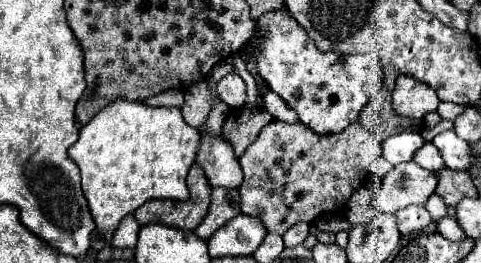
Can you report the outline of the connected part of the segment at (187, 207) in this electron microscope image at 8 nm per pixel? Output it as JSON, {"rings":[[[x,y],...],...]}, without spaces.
{"rings":[[[194,164],[188,172],[188,190],[190,196],[186,202],[170,202],[170,200],[154,200],[142,204],[134,216],[140,226],[160,222],[166,226],[194,230],[202,218],[208,214],[210,206],[210,184],[202,174],[202,168]]]}

